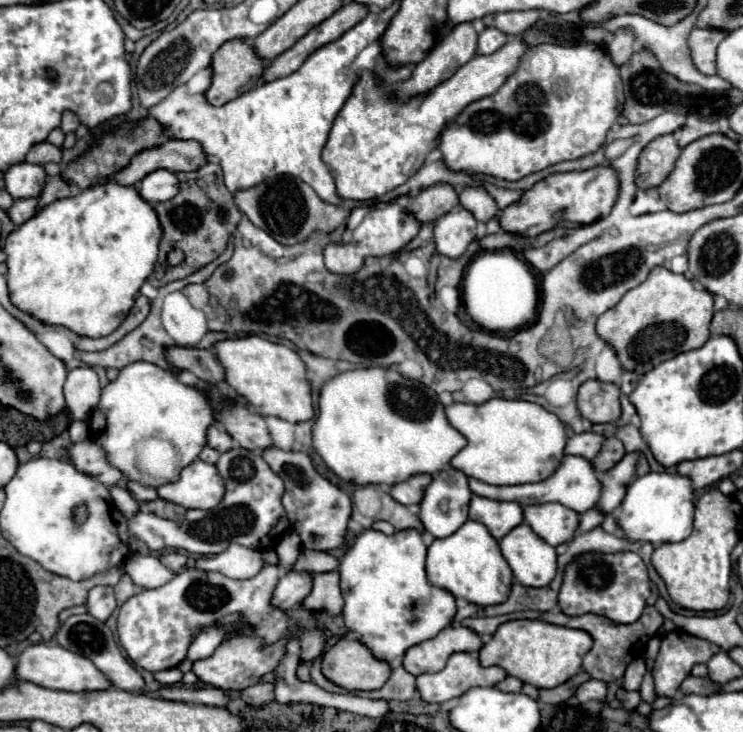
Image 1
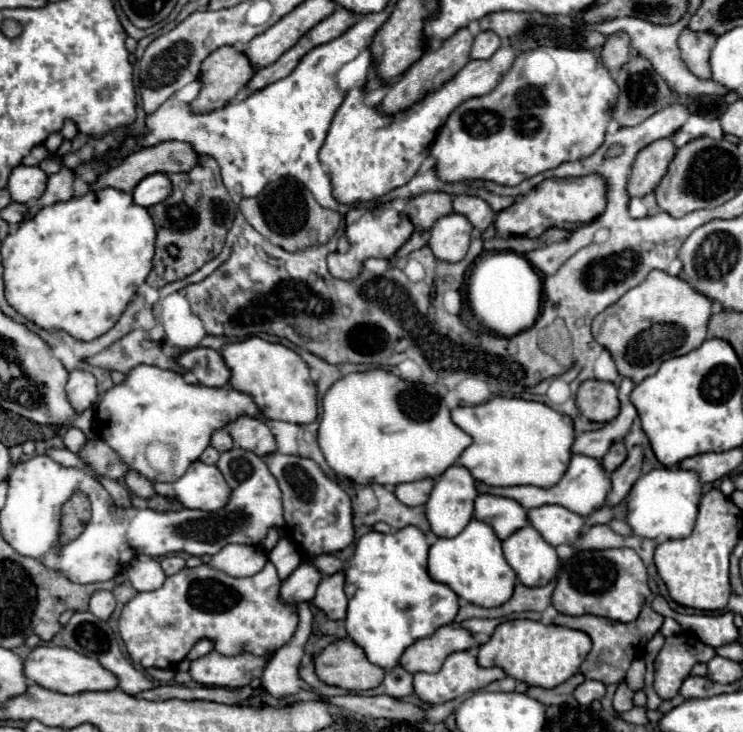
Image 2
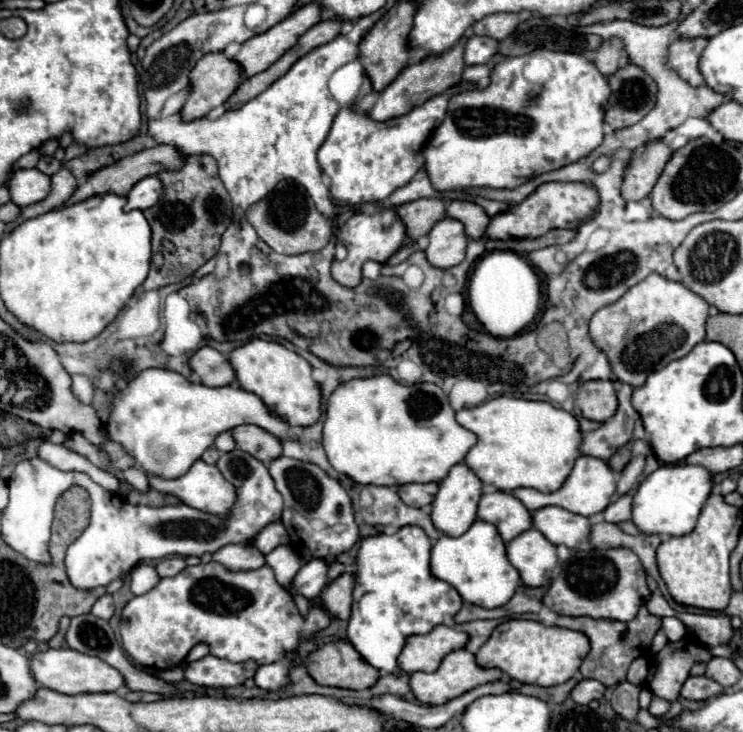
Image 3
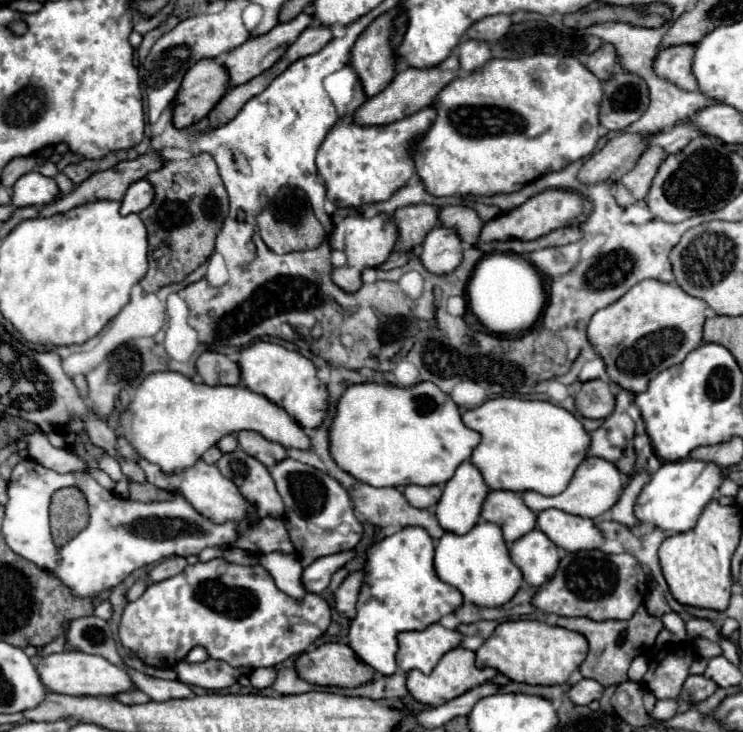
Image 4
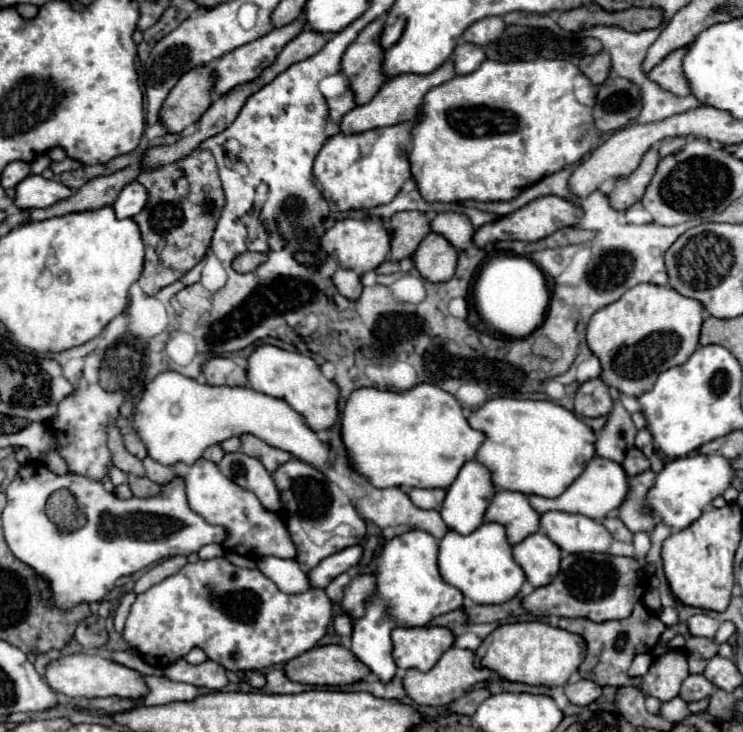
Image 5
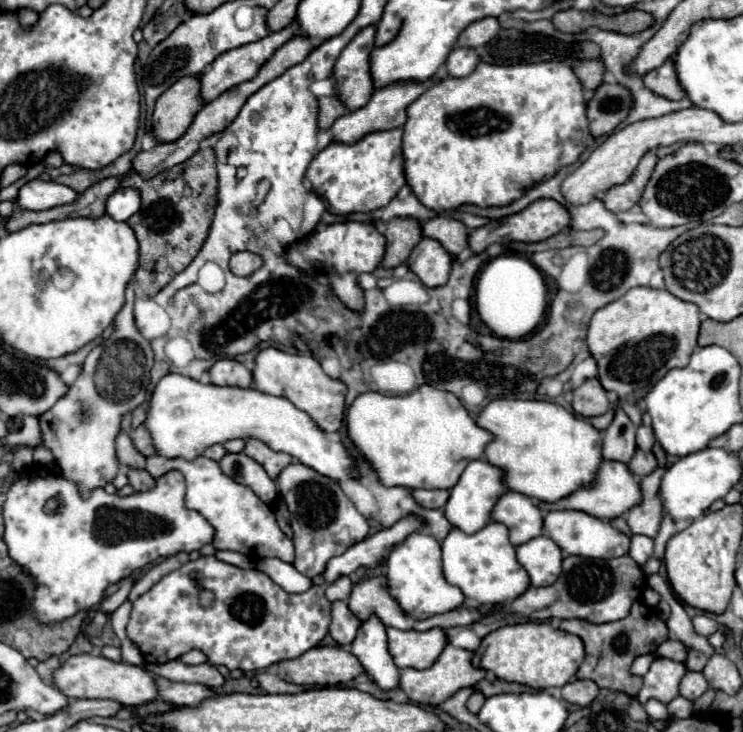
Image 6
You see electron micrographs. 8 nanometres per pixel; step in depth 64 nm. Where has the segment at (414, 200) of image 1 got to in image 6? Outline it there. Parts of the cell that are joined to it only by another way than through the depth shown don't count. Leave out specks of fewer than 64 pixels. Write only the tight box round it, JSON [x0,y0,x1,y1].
[382,218,422,268]

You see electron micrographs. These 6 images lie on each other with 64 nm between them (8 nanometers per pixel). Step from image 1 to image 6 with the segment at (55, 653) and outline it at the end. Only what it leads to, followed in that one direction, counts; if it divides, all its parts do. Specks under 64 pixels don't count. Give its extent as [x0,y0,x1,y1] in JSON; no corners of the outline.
[52,654,156,706]

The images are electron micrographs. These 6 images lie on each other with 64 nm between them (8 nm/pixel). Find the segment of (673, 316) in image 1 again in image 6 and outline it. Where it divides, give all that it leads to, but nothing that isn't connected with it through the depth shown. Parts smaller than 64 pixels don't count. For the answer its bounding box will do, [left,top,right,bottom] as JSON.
[588,286,700,402]

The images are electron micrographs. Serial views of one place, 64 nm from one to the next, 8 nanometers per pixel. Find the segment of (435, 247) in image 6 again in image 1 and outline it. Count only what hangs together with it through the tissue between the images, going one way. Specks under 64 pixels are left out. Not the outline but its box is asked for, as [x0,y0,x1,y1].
[434,206,478,258]

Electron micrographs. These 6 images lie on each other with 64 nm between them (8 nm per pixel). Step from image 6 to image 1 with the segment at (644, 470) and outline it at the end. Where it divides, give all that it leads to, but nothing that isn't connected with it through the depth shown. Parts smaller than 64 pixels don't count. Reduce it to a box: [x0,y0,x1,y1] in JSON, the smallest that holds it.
[592,436,626,474]

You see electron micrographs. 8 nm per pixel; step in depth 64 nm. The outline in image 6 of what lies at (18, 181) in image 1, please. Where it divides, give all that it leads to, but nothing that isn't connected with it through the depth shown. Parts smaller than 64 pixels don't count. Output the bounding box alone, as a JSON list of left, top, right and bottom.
[18,178,76,210]

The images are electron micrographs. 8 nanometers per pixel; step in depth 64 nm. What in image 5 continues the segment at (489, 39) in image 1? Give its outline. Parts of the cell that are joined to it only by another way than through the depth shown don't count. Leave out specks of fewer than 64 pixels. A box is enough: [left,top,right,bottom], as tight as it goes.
[454,42,486,74]

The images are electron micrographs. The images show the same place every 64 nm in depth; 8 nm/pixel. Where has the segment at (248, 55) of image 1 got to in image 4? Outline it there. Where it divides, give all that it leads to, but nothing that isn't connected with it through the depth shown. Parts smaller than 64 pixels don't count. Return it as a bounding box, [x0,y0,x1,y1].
[174,58,228,126]

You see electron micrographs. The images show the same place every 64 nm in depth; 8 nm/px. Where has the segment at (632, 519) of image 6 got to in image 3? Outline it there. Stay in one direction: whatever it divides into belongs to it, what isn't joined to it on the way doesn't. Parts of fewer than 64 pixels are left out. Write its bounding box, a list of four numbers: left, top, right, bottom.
[602,490,634,524]

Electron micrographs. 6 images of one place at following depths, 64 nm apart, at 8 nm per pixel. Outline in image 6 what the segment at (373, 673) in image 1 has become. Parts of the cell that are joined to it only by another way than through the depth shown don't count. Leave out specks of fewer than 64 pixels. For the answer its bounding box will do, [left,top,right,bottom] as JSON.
[276,646,364,686]

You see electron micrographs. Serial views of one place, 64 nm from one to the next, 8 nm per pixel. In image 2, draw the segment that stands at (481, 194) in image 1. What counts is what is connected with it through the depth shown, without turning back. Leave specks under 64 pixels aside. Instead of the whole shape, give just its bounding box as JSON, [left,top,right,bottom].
[454,174,608,238]

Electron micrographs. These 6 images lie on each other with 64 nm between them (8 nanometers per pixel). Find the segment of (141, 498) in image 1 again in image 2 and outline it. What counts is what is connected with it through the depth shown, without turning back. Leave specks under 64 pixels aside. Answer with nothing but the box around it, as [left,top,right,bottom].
[126,472,156,498]

